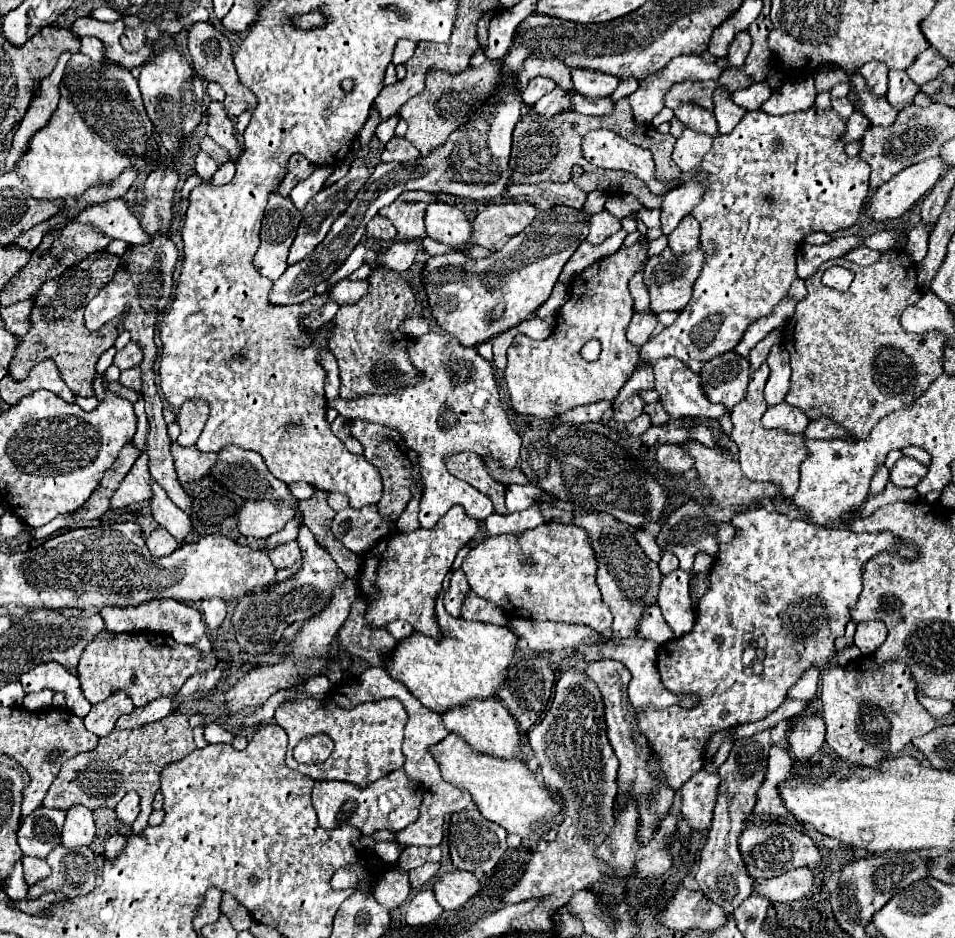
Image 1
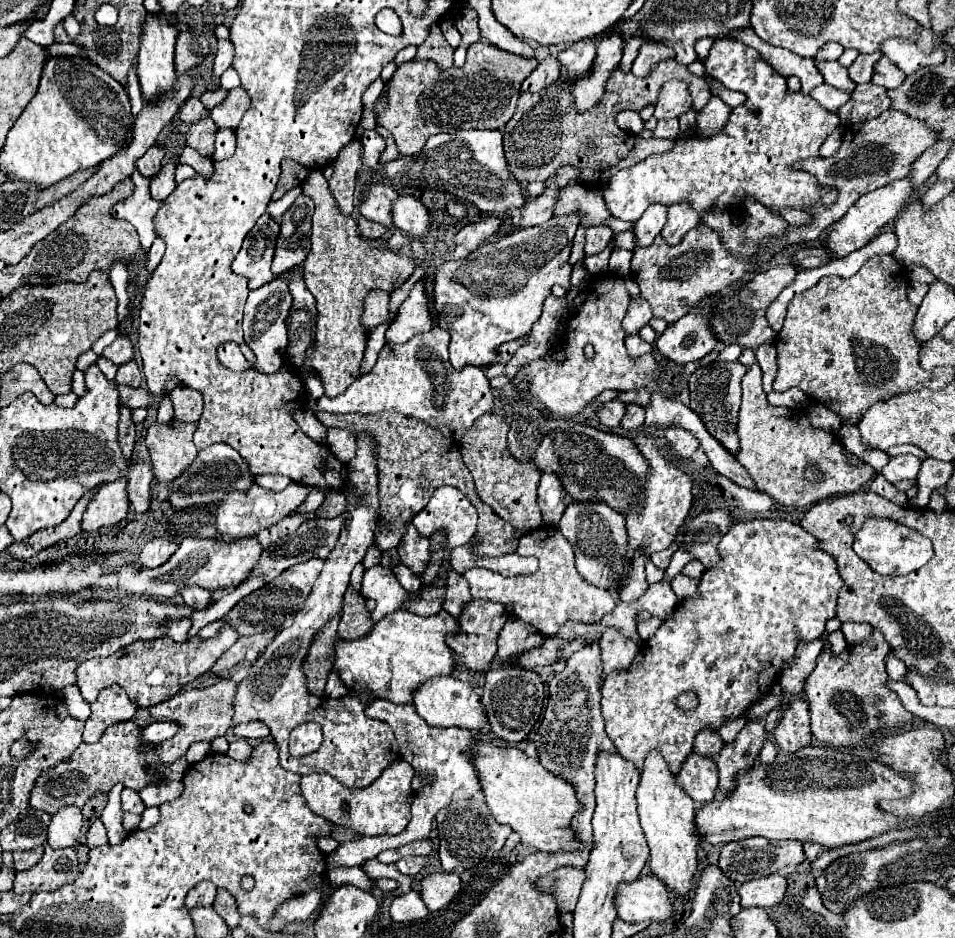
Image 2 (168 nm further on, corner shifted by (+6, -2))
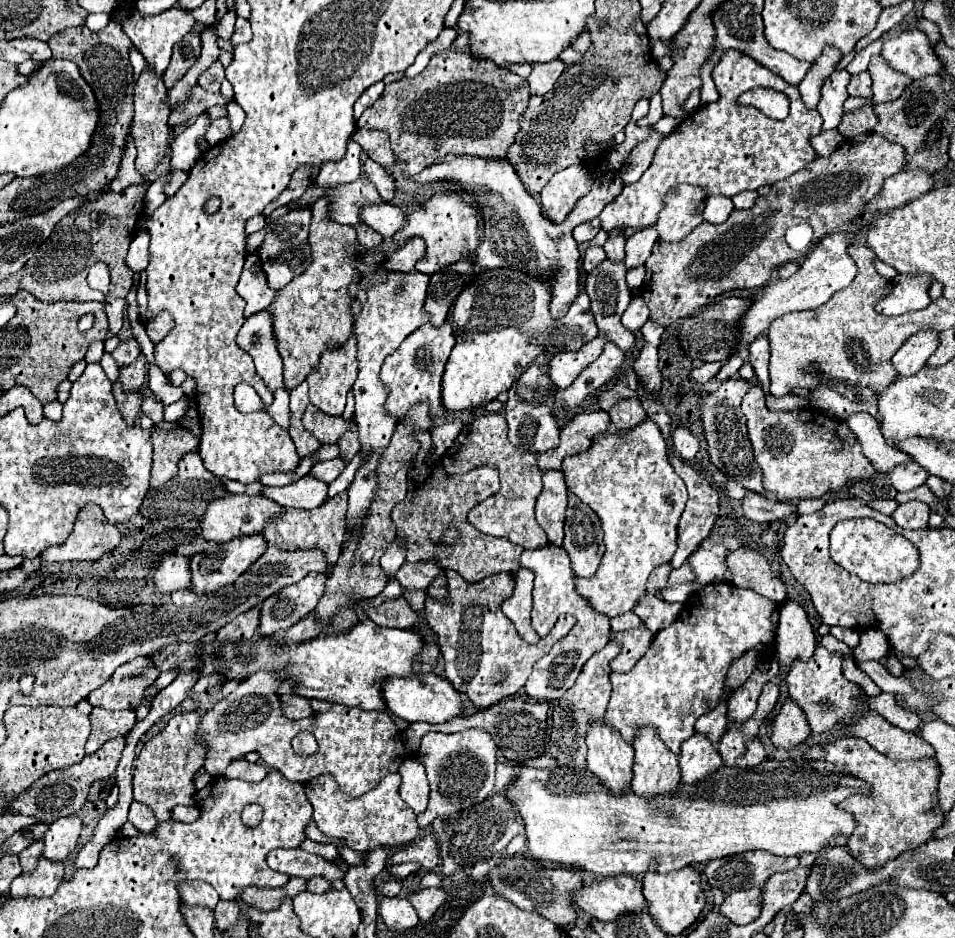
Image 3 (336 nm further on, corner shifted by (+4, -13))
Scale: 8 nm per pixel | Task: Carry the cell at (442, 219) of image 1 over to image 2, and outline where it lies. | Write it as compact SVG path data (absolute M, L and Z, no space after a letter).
M399 196L393 202L391 218L393 218L395 228L413 236L421 236L431 230L431 218L429 218L427 208L411 196Z

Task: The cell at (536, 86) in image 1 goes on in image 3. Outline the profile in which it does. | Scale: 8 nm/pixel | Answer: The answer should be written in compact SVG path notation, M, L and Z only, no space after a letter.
M553 59L549 63L533 65L533 71L527 79L529 93L531 95L545 95L555 85L555 81L563 73L563 69L565 69L565 63L561 59Z

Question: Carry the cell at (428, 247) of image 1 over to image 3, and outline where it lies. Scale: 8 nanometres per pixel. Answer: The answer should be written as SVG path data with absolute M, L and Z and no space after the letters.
M585 165L567 167L553 175L541 191L541 207L547 219L553 223L563 223L577 201L591 191L593 179L595 175Z

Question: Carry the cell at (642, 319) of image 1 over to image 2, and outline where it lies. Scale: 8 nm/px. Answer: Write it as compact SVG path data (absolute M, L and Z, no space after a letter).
M637 296L631 300L627 308L627 316L623 318L623 330L625 334L637 334L649 320L651 320L651 306L645 298Z

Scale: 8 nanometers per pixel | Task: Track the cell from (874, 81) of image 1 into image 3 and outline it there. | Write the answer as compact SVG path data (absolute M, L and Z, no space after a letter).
M861 71L861 73L853 75L847 91L849 91L849 95L853 95L853 97L871 97L869 71Z

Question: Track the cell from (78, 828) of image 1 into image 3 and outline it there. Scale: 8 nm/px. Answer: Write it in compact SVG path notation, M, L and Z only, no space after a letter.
M77 815L53 821L43 837L45 841L43 857L51 861L65 861L67 857L71 857L75 853L79 833L81 833L81 819Z

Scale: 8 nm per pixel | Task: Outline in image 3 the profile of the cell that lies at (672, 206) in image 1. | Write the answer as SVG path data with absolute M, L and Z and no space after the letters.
M645 227L637 233L633 233L629 239L627 239L627 247L625 247L625 267L637 267L637 265L643 265L647 261L647 257L651 255L651 249L655 245L655 241L659 239L657 235L657 229L655 227Z

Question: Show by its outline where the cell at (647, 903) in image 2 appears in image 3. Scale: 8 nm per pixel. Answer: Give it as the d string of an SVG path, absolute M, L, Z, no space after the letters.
M617 875L603 881L593 881L591 885L575 891L573 901L599 921L613 921L633 911L649 913L641 883L631 875Z

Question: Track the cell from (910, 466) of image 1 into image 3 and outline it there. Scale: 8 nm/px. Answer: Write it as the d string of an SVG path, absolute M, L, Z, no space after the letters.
M915 461L903 463L891 471L891 485L897 491L911 491L911 489L923 485L925 479L927 479L927 471L921 465L917 465Z

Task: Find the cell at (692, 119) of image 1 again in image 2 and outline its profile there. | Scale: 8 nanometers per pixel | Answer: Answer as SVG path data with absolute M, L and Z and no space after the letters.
M669 80L659 90L659 100L655 104L655 118L679 118L691 110L691 94L687 90L687 82Z

